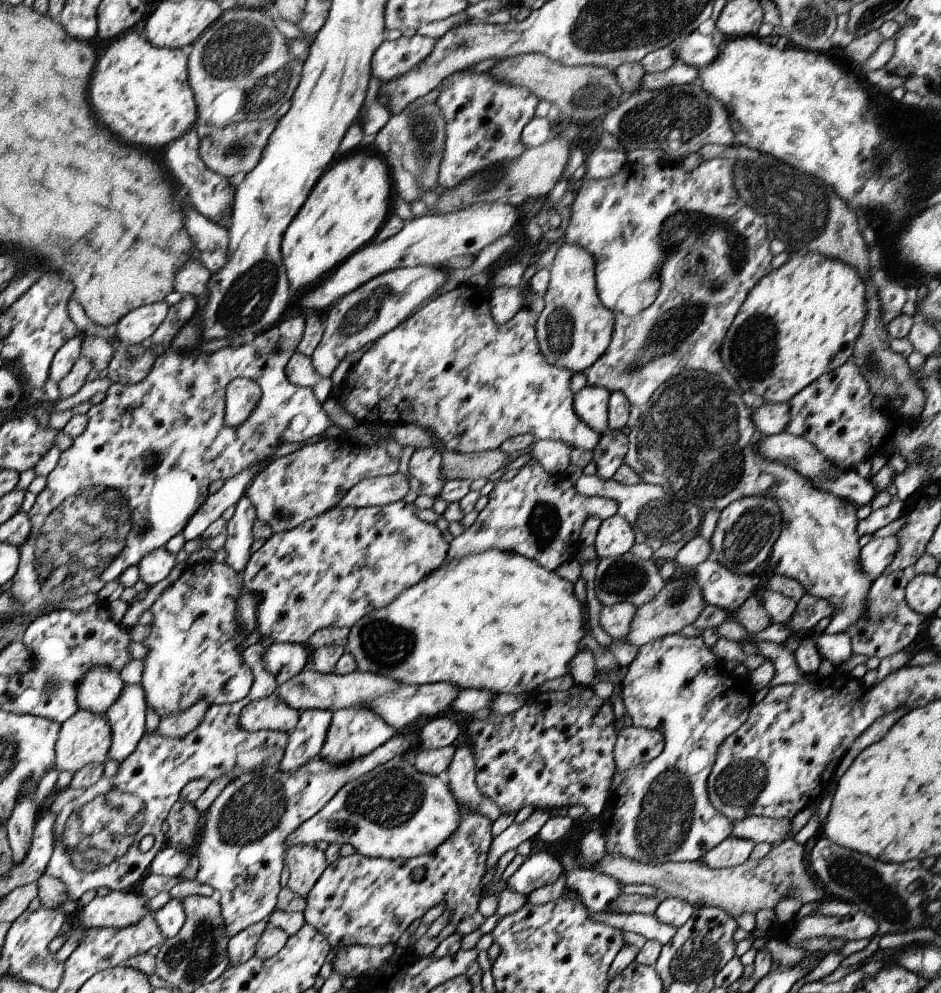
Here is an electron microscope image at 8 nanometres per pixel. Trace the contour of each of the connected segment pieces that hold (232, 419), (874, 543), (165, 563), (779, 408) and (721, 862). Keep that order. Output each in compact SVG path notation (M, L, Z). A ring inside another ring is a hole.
M247 377L234 378L227 385L226 406L227 424L234 428L248 420L248 416L254 412L256 404L260 402L260 386Z
M894 535L870 540L861 548L858 556L862 572L866 572L874 580L877 579L884 572L884 568L894 560L896 550L898 538Z
M165 547L156 548L150 554L146 554L138 562L140 580L148 587L154 586L160 580L164 580L172 568L174 568L175 555L170 553Z
M790 402L766 403L752 412L752 422L764 435L780 434L790 422Z
M726 838L722 844L704 854L701 860L708 868L732 868L746 862L756 843L746 838Z

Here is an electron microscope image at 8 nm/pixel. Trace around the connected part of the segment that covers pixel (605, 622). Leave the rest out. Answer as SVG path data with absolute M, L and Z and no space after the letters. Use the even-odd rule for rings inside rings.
M622 602L615 605L603 606L598 616L598 622L614 640L625 639L630 632L630 624L636 616L637 606L630 602Z

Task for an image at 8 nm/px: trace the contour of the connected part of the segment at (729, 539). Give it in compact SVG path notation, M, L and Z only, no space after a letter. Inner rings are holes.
M750 496L750 498L740 498L735 500L721 510L719 519L711 538L712 543L712 559L736 574L751 574L770 556L772 546L782 530L782 512L777 510L775 500L767 499L762 496Z

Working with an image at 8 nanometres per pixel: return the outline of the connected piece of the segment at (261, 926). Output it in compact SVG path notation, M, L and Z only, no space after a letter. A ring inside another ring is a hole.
M269 920L257 922L255 925L244 928L242 932L233 936L227 946L228 964L231 966L238 966L247 960L250 960L255 955L256 944L260 940L260 936L267 929Z

